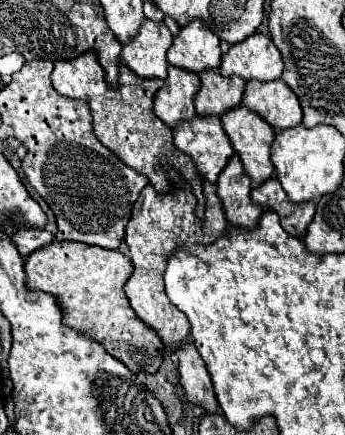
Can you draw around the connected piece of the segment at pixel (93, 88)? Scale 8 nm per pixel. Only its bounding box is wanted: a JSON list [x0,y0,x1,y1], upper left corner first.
[52,50,204,218]

